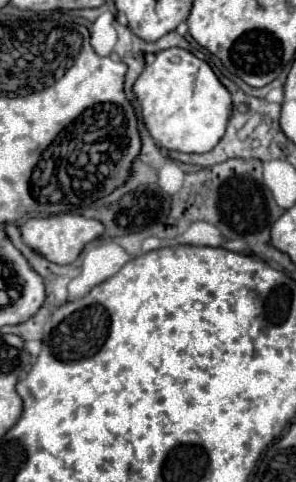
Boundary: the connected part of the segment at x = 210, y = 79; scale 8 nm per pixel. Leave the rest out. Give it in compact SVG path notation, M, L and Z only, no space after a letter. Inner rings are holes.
M179 47L159 51L155 55L155 61L151 65L147 65L143 69L143 73L137 77L137 81L133 85L133 93L135 93L139 107L141 107L143 125L161 151L181 151L181 153L207 153L207 151L211 151L219 143L219 139L223 137L229 115L231 115L231 95L219 83L213 69L205 61L197 59L195 55L191 55L189 51L179 49Z

